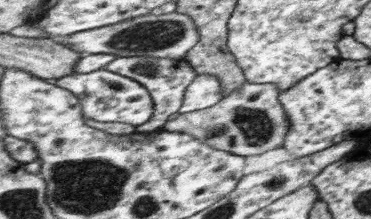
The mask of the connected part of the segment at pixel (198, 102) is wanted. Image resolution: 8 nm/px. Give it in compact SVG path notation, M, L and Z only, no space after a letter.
M207 74L198 75L196 82L189 88L186 101L180 113L200 111L219 104L224 98L221 78Z

